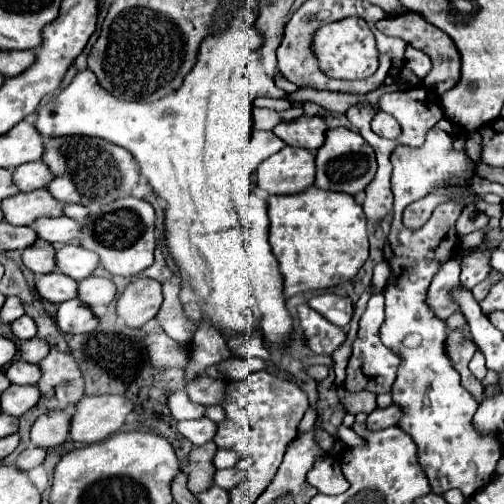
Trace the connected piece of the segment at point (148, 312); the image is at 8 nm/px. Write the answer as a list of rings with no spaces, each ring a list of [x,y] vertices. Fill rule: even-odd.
[[[136,279],[132,281],[124,293],[118,297],[116,313],[124,319],[124,323],[132,329],[142,327],[150,319],[156,317],[162,305],[162,285],[156,279]]]

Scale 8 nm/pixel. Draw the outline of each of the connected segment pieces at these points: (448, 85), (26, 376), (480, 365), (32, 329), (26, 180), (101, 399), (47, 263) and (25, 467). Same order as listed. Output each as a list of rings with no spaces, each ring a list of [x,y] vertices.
[[[402,13],[400,17],[386,17],[384,21],[378,23],[378,29],[384,35],[404,39],[406,43],[410,43],[412,47],[424,51],[430,57],[432,71],[430,71],[430,75],[422,83],[426,87],[432,87],[438,95],[450,91],[460,81],[460,65],[462,65],[462,61],[460,61],[460,53],[458,53],[454,41],[450,37],[446,37],[446,33],[442,33],[438,27],[430,25],[424,17],[418,17],[418,13]]]
[[[20,359],[6,369],[6,377],[14,385],[36,385],[40,379],[40,367]]]
[[[476,349],[476,353],[474,353],[474,357],[472,357],[472,363],[470,363],[470,367],[472,367],[472,373],[474,373],[474,377],[476,379],[484,379],[484,375],[486,375],[486,365],[484,365],[484,355],[482,355],[482,351],[480,349]]]
[[[22,315],[18,317],[14,323],[12,323],[12,333],[20,339],[20,341],[26,341],[26,339],[32,339],[36,335],[36,325],[30,317]]]
[[[42,161],[24,163],[14,169],[12,179],[20,191],[30,193],[30,191],[42,189],[50,183],[50,169],[46,169],[46,165],[42,165]]]
[[[122,395],[82,397],[70,423],[70,437],[78,443],[96,443],[116,433],[126,415],[134,409],[132,401]]]
[[[38,241],[30,245],[28,249],[22,251],[22,263],[34,273],[34,275],[44,275],[54,271],[56,261],[54,261],[54,247],[46,241]]]
[[[28,447],[24,449],[18,459],[16,459],[16,467],[22,469],[22,471],[30,471],[34,467],[38,467],[46,457],[46,449],[40,449],[40,447]]]

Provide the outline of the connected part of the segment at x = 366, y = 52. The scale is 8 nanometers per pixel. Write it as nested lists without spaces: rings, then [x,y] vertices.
[[[346,17],[322,25],[312,37],[312,51],[318,59],[320,69],[328,77],[340,80],[361,80],[372,75],[379,66],[379,51],[366,21],[360,17]]]

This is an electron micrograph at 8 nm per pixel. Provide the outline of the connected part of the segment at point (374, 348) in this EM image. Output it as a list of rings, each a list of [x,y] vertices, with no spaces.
[[[380,293],[372,295],[366,311],[360,317],[358,323],[358,333],[356,339],[352,343],[352,355],[348,359],[348,367],[346,367],[346,389],[350,389],[352,393],[356,391],[370,391],[370,393],[388,393],[394,377],[396,377],[396,369],[398,369],[398,357],[394,357],[394,353],[382,345],[378,331],[380,331],[380,323],[384,319],[384,297]]]

